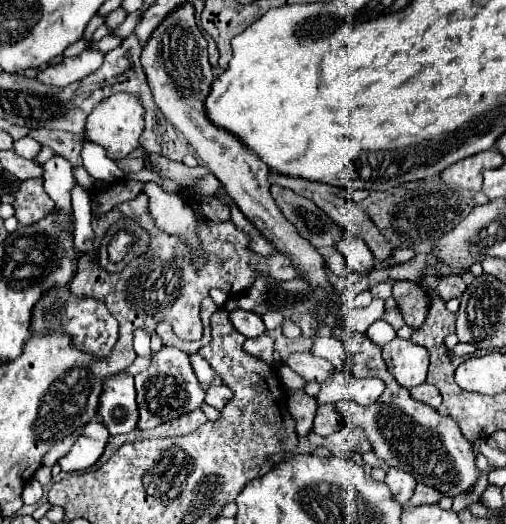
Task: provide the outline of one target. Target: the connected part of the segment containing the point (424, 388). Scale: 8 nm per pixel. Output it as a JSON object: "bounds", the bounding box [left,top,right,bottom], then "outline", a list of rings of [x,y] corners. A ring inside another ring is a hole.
{"bounds":[410,383,442,409],"outline":[[[430,383],[416,385],[410,393],[412,393],[414,399],[418,399],[418,401],[422,401],[422,403],[426,403],[426,405],[432,405],[434,409],[438,409],[438,405],[442,403],[440,391],[438,391],[434,385],[430,385]]]}

